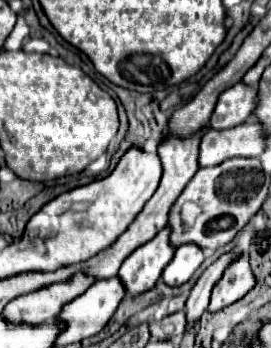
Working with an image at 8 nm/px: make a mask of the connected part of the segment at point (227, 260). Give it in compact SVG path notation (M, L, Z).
M240 247L230 249L228 253L220 255L220 257L200 275L200 279L196 281L196 285L192 287L192 291L190 291L188 299L186 299L186 329L198 325L202 313L204 313L206 307L208 307L212 287L214 287L216 281L222 277L224 269L226 269L230 263L234 263L242 253L244 253L244 251L242 251Z

